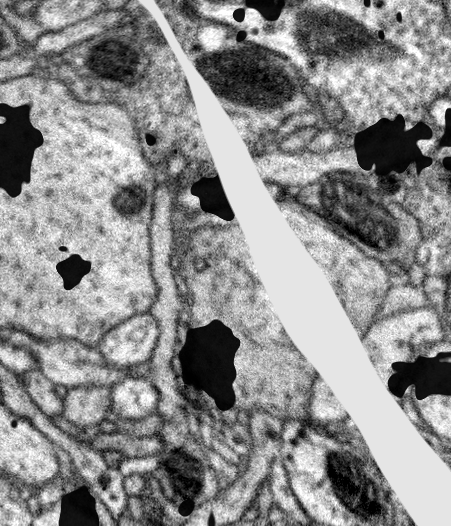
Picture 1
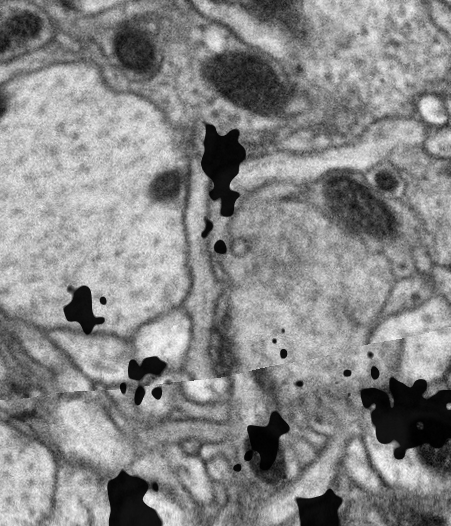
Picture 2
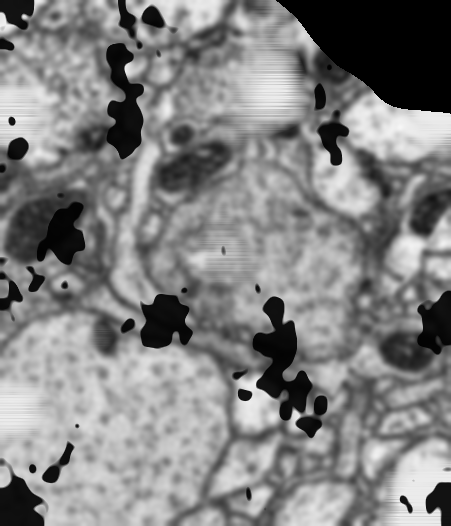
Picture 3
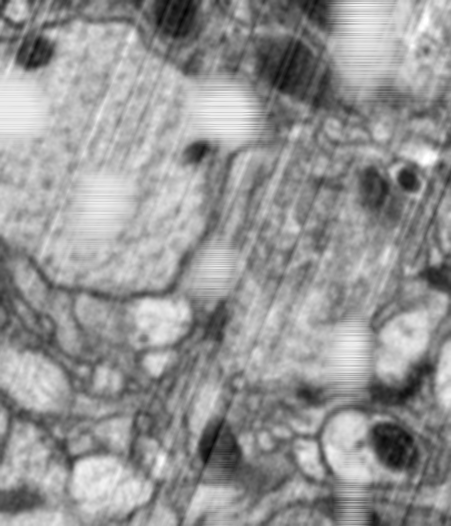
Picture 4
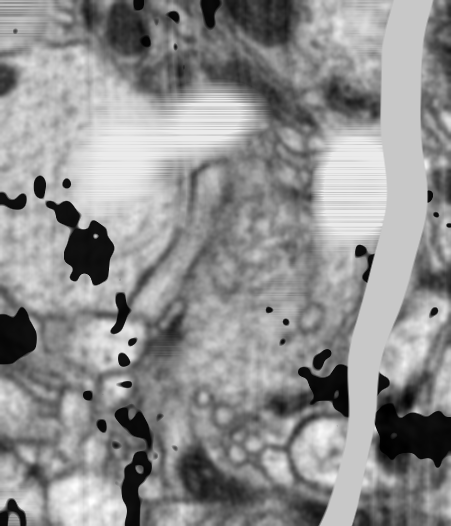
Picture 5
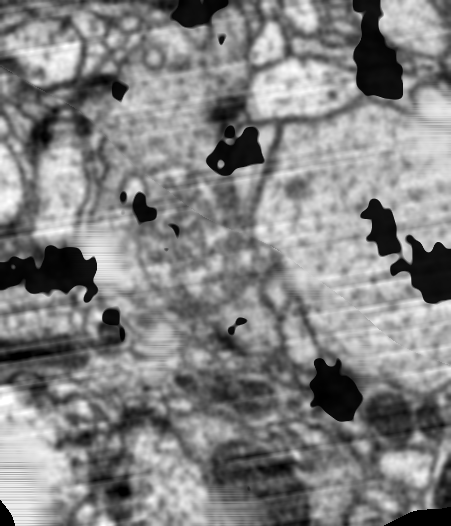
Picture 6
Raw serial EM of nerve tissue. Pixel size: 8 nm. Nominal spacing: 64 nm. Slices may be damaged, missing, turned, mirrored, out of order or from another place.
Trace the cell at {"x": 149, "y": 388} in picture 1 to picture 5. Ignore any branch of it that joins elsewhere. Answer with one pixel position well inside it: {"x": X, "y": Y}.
{"x": 114, "y": 389}

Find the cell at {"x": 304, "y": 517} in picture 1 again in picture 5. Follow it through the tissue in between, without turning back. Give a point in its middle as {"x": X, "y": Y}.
{"x": 275, "y": 461}

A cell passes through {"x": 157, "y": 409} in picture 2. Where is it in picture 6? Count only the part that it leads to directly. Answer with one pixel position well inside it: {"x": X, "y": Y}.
{"x": 299, "y": 7}

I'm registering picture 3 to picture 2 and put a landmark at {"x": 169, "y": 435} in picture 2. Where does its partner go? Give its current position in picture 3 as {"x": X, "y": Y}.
{"x": 352, "y": 432}

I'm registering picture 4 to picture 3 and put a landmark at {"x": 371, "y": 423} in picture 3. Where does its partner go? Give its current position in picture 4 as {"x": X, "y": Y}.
{"x": 140, "y": 423}

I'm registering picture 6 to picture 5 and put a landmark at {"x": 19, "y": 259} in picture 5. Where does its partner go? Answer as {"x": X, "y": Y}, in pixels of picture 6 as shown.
{"x": 404, "y": 147}

